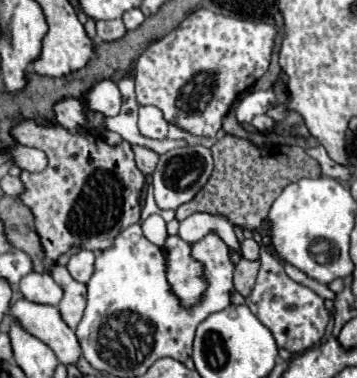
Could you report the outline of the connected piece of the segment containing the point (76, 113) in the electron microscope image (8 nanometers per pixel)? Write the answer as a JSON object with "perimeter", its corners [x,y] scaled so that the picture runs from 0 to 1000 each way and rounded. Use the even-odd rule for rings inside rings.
{"perimeter":[[[188,259],[154,275],[154,312],[171,333],[182,333],[193,349],[216,354],[244,339],[244,307],[232,296],[232,280],[210,259]]]}

